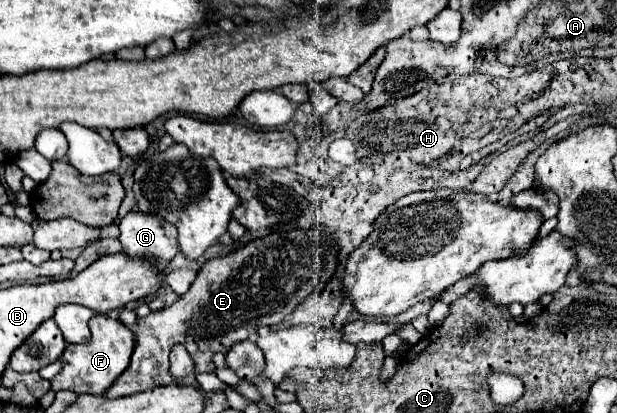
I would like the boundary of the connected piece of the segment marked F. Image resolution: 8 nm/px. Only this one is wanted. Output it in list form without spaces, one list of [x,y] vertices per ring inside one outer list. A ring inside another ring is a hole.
[[[96,314],[90,320],[92,338],[86,344],[68,344],[62,354],[62,370],[52,378],[52,390],[72,390],[76,394],[106,394],[106,390],[116,382],[116,378],[128,368],[134,334],[120,322],[108,316]]]

